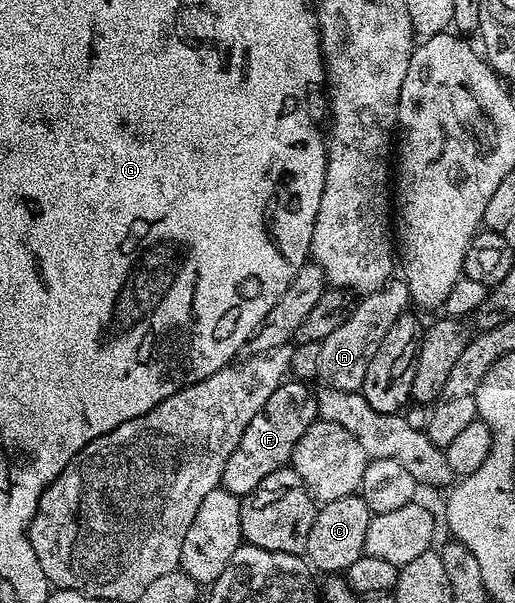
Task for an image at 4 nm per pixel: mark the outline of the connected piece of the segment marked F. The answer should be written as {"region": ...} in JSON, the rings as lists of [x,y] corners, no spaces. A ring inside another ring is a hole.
{"region":[[[286,380],[276,388],[276,392],[272,392],[272,396],[268,396],[268,400],[264,400],[264,408],[252,416],[252,424],[244,428],[244,436],[236,452],[232,452],[232,456],[228,456],[228,464],[224,464],[221,489],[239,496],[251,494],[264,476],[289,463],[300,436],[304,436],[304,432],[308,432],[310,425],[318,418],[315,391],[310,391],[306,386],[309,385],[302,380]]]}

